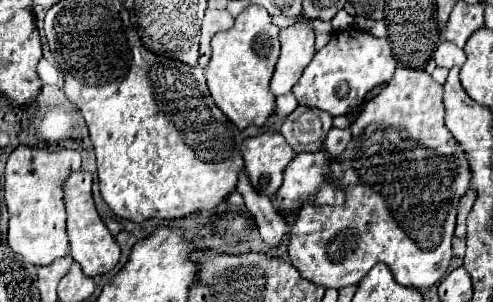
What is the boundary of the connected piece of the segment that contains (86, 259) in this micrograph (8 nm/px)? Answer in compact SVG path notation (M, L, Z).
M71 173L65 181L65 205L67 205L67 233L71 245L71 257L81 265L87 277L97 277L109 273L121 257L121 247L101 221L91 193L93 177L91 173Z

